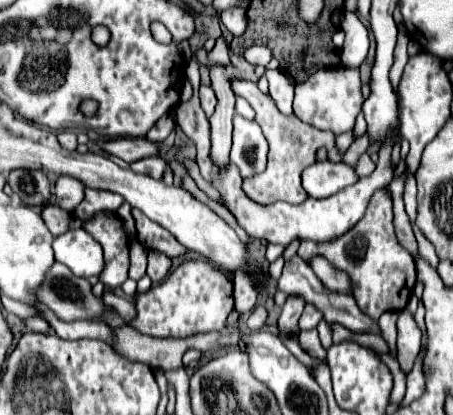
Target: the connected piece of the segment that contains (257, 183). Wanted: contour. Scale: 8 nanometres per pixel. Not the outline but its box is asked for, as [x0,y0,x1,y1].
[230,77,342,203]

